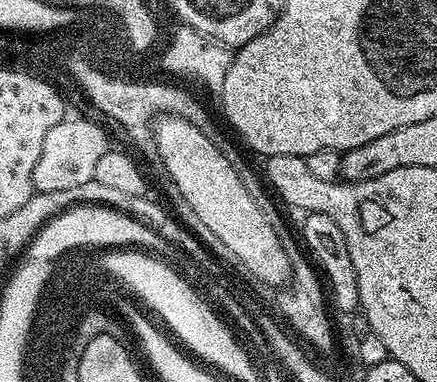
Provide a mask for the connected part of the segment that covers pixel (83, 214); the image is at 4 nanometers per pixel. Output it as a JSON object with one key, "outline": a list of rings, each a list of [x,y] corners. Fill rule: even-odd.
{"outline":[[[81,204],[64,210],[39,230],[34,239],[34,247],[36,246],[34,266],[44,266],[44,262],[48,262],[52,254],[59,256],[64,246],[75,246],[80,242],[116,242],[121,248],[132,247],[156,254],[161,253],[161,248],[165,249],[168,244],[151,227],[128,214],[127,211],[116,210],[111,206]]]}

